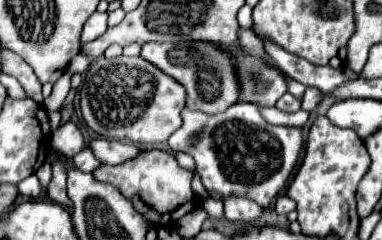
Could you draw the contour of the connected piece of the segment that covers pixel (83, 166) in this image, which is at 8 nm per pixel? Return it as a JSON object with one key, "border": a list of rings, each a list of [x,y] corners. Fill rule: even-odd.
{"border":[[[86,147],[84,151],[80,151],[74,159],[72,159],[72,163],[74,163],[74,167],[76,169],[80,169],[80,171],[84,171],[84,173],[92,173],[96,167],[98,167],[98,159],[94,157],[94,153]]]}

